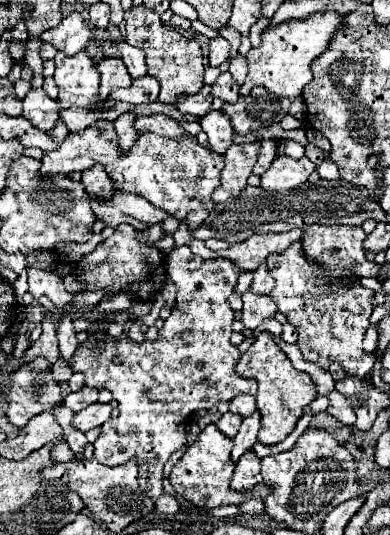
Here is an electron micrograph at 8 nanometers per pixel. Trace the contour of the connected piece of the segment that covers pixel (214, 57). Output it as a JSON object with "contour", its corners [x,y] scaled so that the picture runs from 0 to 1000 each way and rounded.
{"contour":[[[551,69],[536,80],[536,121],[562,125],[572,114],[587,110],[587,77],[572,69]]]}

